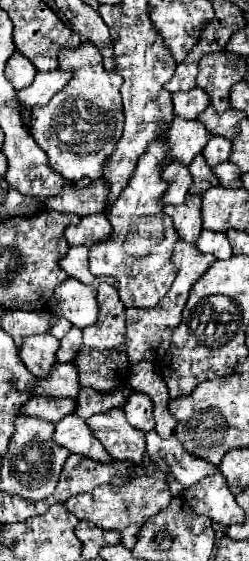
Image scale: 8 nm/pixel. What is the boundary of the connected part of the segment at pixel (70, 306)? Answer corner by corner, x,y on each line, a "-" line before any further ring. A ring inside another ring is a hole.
67,278
57,294
49,300
47,306
53,314
67,318
75,328
87,328
97,322
99,306
97,306
97,290
77,282
75,278

